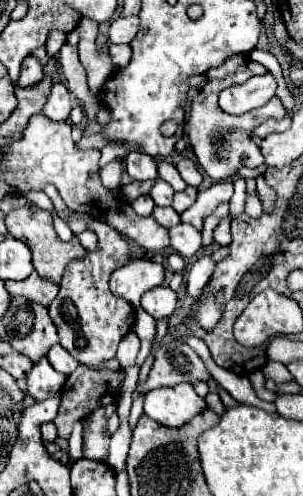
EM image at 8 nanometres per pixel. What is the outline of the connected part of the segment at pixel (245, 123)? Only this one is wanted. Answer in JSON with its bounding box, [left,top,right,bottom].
[186,61,286,181]

